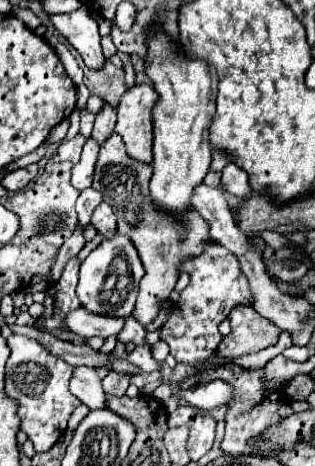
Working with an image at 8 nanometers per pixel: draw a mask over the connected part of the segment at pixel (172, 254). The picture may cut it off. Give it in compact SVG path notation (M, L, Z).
M113 133L101 145L101 151L95 163L93 187L99 189L103 193L103 201L107 201L115 209L119 233L123 235L127 233L131 237L141 257L141 263L145 267L145 277L139 283L139 297L131 313L143 327L153 323L161 305L171 295L177 283L177 277L179 277L177 265L183 259L199 255L203 249L203 241L211 239L207 223L193 209L187 213L187 217L181 217L181 219L173 219L173 217L159 213L149 199L149 189L147 189L149 179L151 179L151 165L131 159L125 153L125 145L119 133Z

